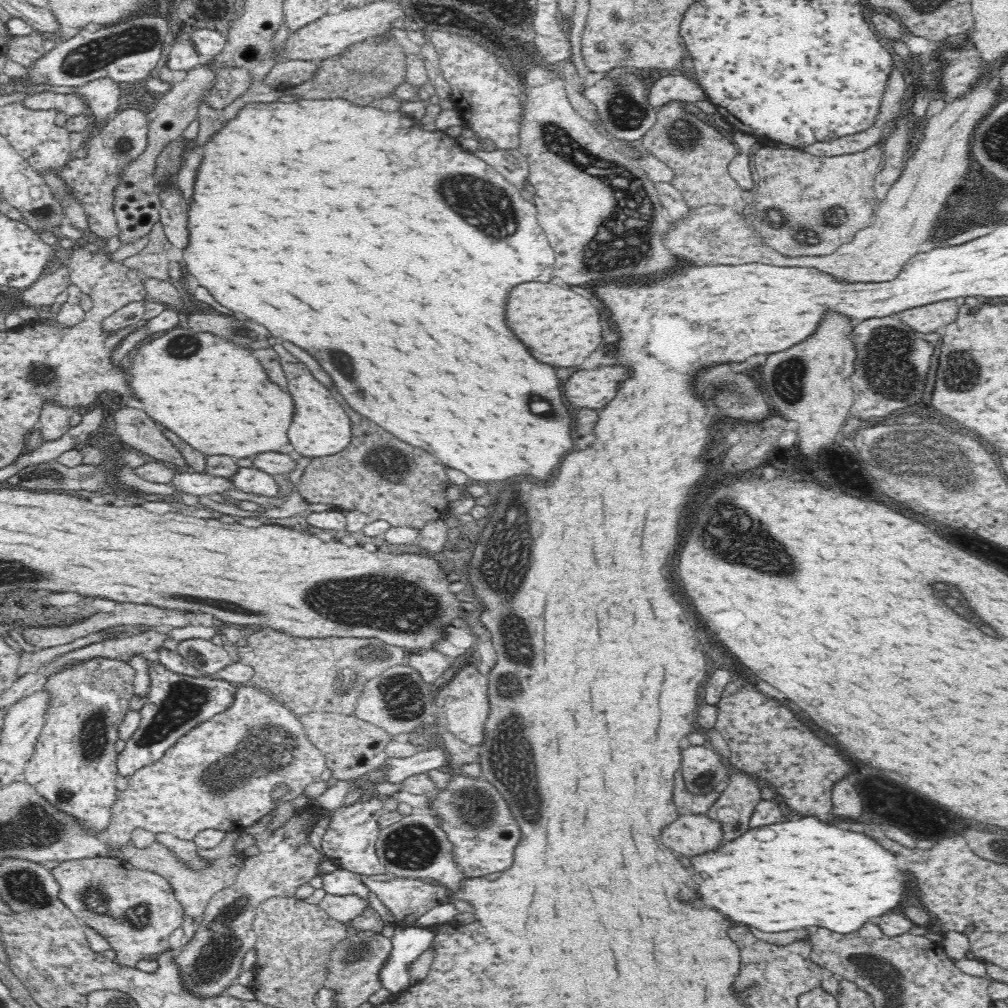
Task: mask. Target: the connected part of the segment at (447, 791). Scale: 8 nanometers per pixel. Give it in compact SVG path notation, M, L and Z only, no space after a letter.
M455 773L450 776L446 788L437 789L429 800L430 809L440 819L439 827L452 843L452 859L465 878L484 877L512 866L514 848L518 846L521 834L511 808L494 784L482 776Z

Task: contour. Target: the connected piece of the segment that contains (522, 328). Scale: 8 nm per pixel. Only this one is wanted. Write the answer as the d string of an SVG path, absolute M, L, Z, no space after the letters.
M528 282L512 288L506 302L506 318L510 330L528 346L538 362L548 362L556 368L582 364L602 342L600 310L584 296L556 284Z

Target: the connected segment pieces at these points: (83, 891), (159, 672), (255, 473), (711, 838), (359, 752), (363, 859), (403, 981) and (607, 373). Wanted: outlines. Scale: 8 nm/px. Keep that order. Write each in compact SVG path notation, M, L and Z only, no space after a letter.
M94 857L94 858L78 858L78 860L62 860L58 861L58 865L50 870L58 887L60 887L60 892L58 892L58 898L62 901L66 907L68 907L75 915L78 921L88 924L102 934L108 942L112 945L113 950L116 951L115 961L119 963L120 966L132 966L142 960L144 956L150 956L150 954L161 954L162 950L168 950L168 938L170 934L178 926L181 926L183 919L185 918L185 910L179 900L176 900L176 895L172 885L157 872L150 872L149 870L140 870L130 863L127 863L124 859L118 859L116 857Z
M136 654L148 663L149 694L139 711L140 724L124 750L117 755L117 769L122 776L129 777L139 768L160 760L162 755L188 730L198 726L215 714L224 712L236 695L237 688L230 682L215 680L210 676L188 676L168 670L162 663L147 654Z
M240 467L230 476L234 489L256 494L260 496L272 497L278 492L278 485L274 477L256 467Z
M682 812L676 822L662 830L662 842L684 856L712 852L722 844L721 824L707 814Z
M309 712L298 715L306 739L324 753L326 768L338 781L350 781L378 768L386 756L386 746L393 740L382 728L358 717L332 712Z
M383 797L372 798L368 802L360 801L339 807L331 814L321 848L325 858L330 859L338 869L350 870L362 876L387 873L386 867L379 861L375 845L379 837L378 818L383 813L382 802Z
M424 926L398 927L390 938L390 954L378 972L382 983L380 988L384 987L393 994L410 988L408 967L430 947L433 938L434 932Z
M622 366L578 370L564 384L564 396L578 408L604 408L614 398L618 382L624 378L628 378L628 370Z

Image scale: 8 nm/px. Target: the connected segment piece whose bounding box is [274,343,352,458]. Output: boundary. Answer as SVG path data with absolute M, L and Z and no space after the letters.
M280 343L276 344L274 348L280 354L284 372L288 376L288 390L290 390L290 396L294 398L294 406L296 406L292 426L288 430L288 438L290 438L290 444L294 446L294 450L298 454L310 458L328 456L328 454L336 454L344 450L350 444L352 429L350 419L344 413L342 406L334 399L328 388L324 388L321 382L314 380L314 376L310 374L310 370L304 363L288 350L284 350Z

